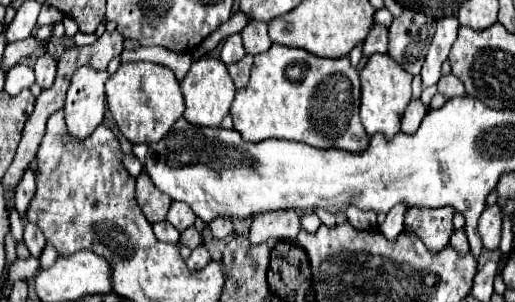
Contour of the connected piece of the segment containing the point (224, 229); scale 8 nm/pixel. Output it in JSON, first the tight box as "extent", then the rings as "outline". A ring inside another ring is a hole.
{"extent":[209,217,233,239],"outline":[[[219,217],[219,219],[215,219],[215,221],[209,223],[209,229],[211,229],[211,233],[213,233],[215,239],[225,239],[227,235],[233,233],[233,221]]]}

